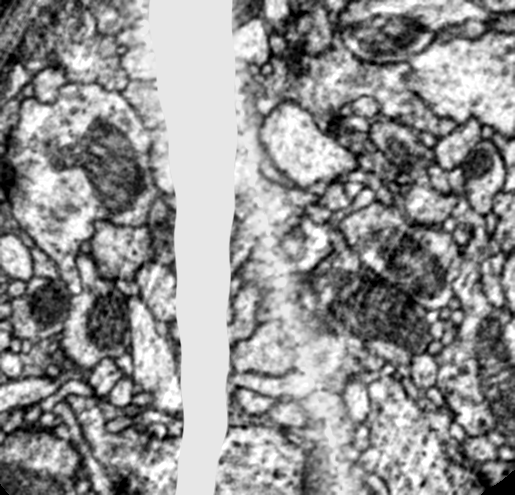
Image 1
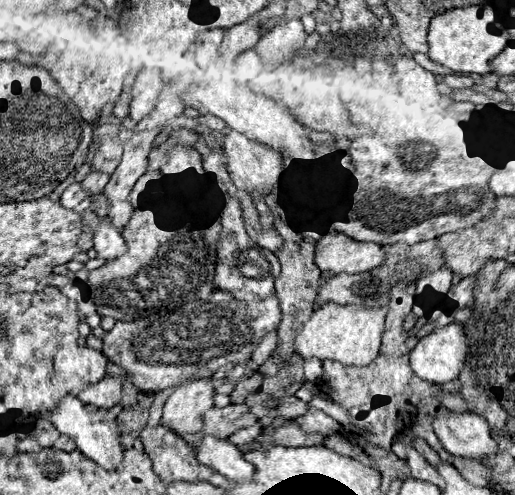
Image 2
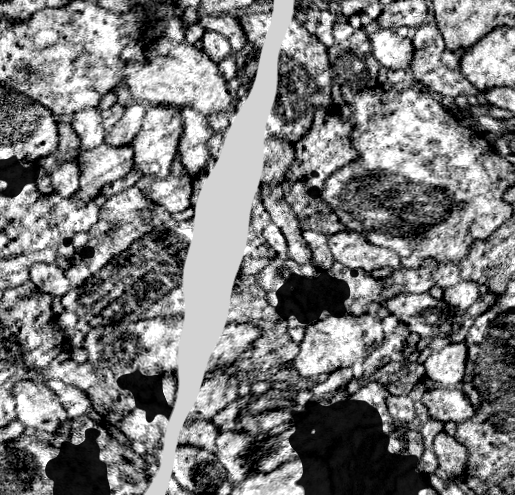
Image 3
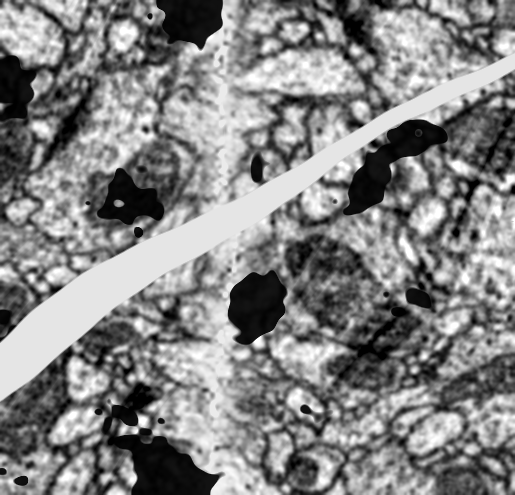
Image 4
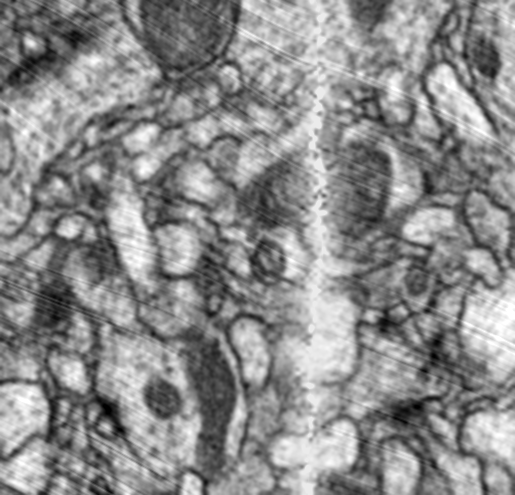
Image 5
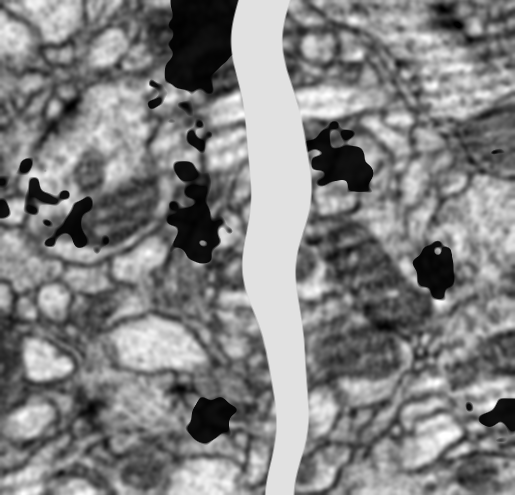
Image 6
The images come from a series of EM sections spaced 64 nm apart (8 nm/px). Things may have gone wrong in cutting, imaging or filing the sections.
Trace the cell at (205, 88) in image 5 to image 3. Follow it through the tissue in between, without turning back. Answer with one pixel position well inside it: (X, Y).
(67, 143)

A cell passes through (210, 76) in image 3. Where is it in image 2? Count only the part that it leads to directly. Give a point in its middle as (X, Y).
(269, 125)

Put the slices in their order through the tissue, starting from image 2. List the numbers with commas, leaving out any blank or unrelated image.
2, 5, 6, 1, 4, 3

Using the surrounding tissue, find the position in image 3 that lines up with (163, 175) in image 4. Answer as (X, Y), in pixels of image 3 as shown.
(364, 208)

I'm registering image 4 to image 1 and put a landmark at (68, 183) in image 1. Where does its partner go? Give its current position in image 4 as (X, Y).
(116, 153)

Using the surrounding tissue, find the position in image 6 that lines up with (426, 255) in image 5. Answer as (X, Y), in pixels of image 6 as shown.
(258, 416)

